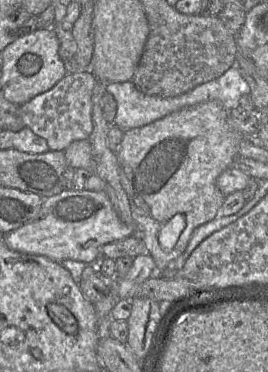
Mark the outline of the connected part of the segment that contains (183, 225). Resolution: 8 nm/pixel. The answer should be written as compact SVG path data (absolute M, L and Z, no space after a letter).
M217 101L183 108L148 125L124 132L117 154L121 183L137 223L136 235L142 238L145 253L152 256L162 274L180 262L180 256L194 230L218 217L225 196L218 189L216 180L224 170L231 167L243 139L245 138L231 127L228 112Z

